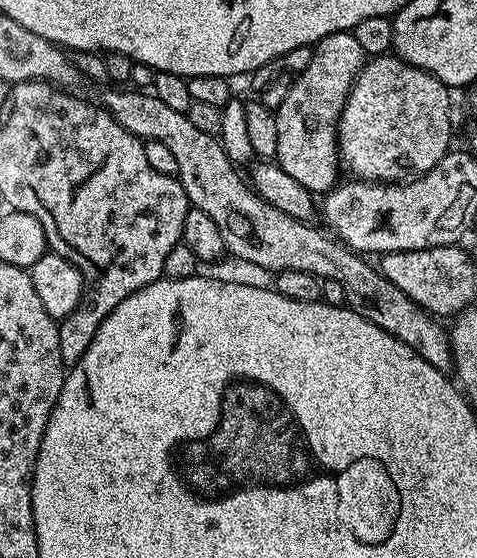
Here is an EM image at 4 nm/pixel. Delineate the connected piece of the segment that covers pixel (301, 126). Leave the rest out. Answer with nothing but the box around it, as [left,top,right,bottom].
[274,32,368,196]

